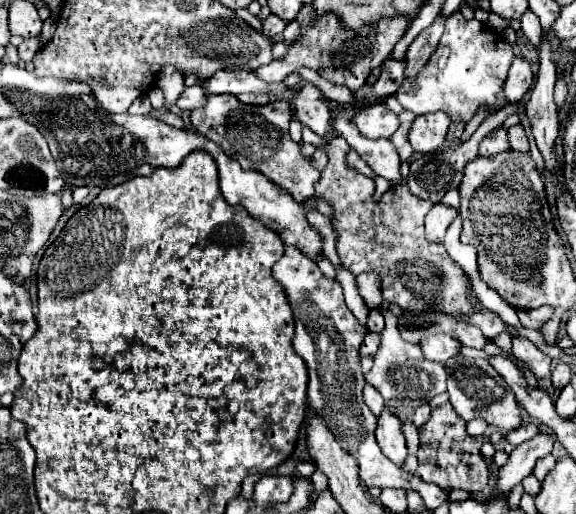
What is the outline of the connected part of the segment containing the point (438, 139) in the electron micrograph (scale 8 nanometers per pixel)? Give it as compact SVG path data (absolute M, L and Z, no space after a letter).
M444 111L418 115L408 133L408 141L416 153L432 153L444 145L450 117Z

